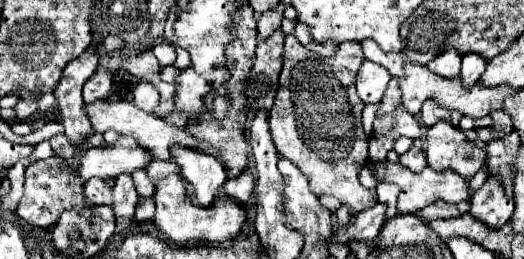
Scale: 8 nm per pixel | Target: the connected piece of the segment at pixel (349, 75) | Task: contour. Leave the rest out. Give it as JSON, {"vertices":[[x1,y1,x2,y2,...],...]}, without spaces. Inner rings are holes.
{"vertices":[[289,35,285,39,279,91,269,111,269,127,279,155,301,169,317,197,337,197,349,207,351,215,377,203,375,191,359,183,359,171,369,161,369,135,365,135,361,123,365,105,355,91,355,77,363,59,359,43,345,41,335,57,325,59]]}

